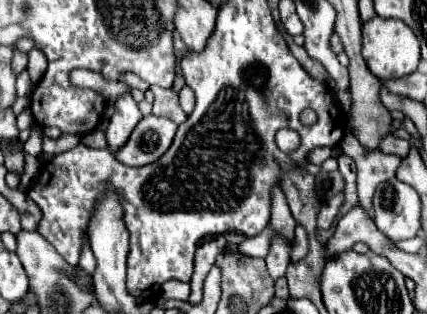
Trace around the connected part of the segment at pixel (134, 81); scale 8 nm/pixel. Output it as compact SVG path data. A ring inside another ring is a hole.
M121 72L119 82L127 84L127 86L131 86L131 88L141 88L141 90L147 90L147 88L149 88L149 84L143 82L143 80L141 80L137 74L133 74L133 72Z

